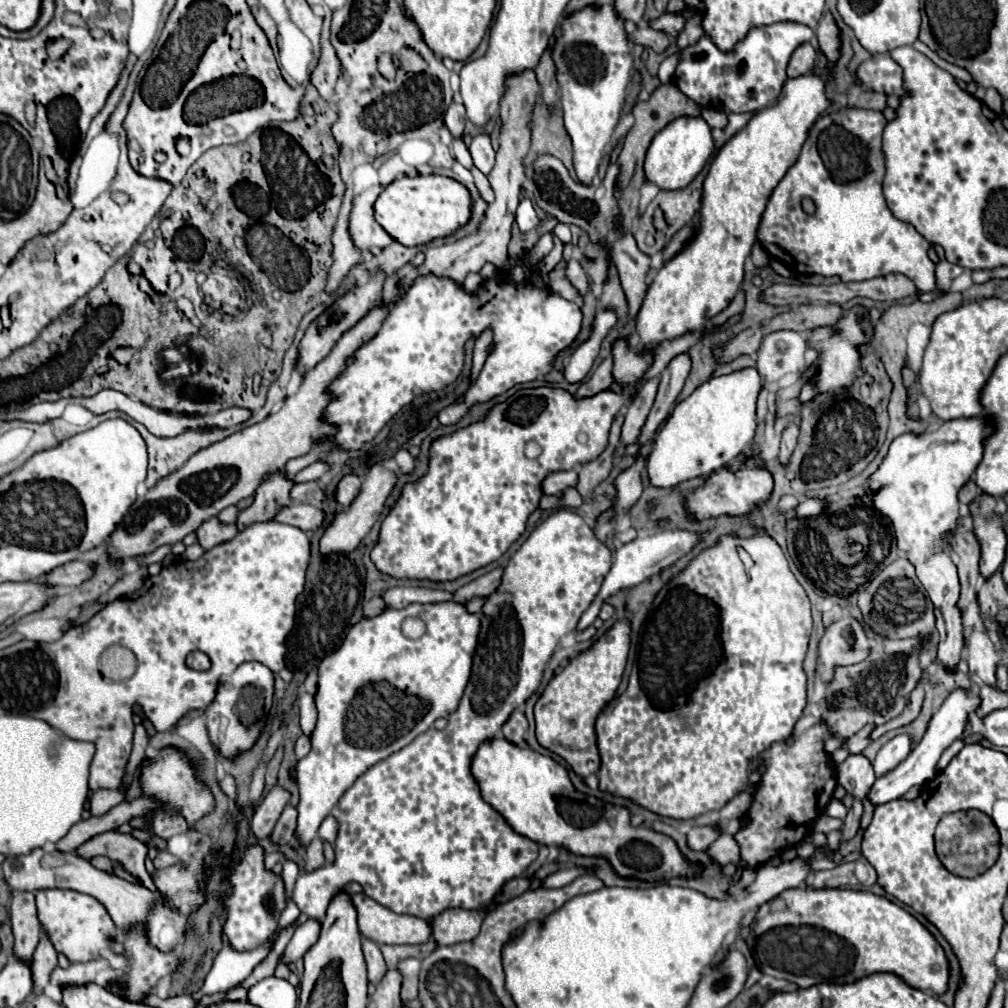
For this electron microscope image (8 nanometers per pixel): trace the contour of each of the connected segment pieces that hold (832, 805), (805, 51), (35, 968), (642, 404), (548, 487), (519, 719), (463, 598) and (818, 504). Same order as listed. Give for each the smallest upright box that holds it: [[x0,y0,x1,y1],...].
[[824,799,847,820],[786,43,816,77],[30,935,56,993],[616,379,658,455],[540,469,576,495],[502,711,528,745],[454,567,502,603],[794,499,828,517]]

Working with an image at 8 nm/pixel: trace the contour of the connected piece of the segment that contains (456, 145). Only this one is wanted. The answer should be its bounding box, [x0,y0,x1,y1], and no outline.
[452,137,474,169]

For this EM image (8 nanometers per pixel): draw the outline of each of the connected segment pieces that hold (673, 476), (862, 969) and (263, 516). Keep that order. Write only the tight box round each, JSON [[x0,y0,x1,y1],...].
[[646,367,762,487],[744,885,948,995],[238,473,292,531]]

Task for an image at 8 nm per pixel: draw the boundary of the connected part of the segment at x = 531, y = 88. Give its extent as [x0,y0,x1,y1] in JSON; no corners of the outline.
[400,71,538,289]

